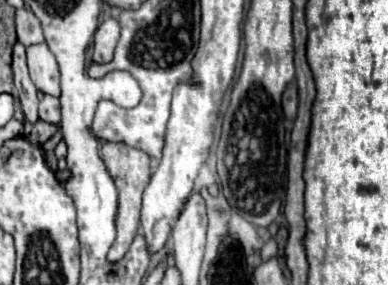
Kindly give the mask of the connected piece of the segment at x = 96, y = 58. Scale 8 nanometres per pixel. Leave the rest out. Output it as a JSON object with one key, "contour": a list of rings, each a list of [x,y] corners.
{"contour":[[[104,19],[102,25],[96,31],[94,37],[94,51],[92,51],[92,61],[94,63],[110,63],[116,43],[120,37],[120,25],[116,19]]]}

